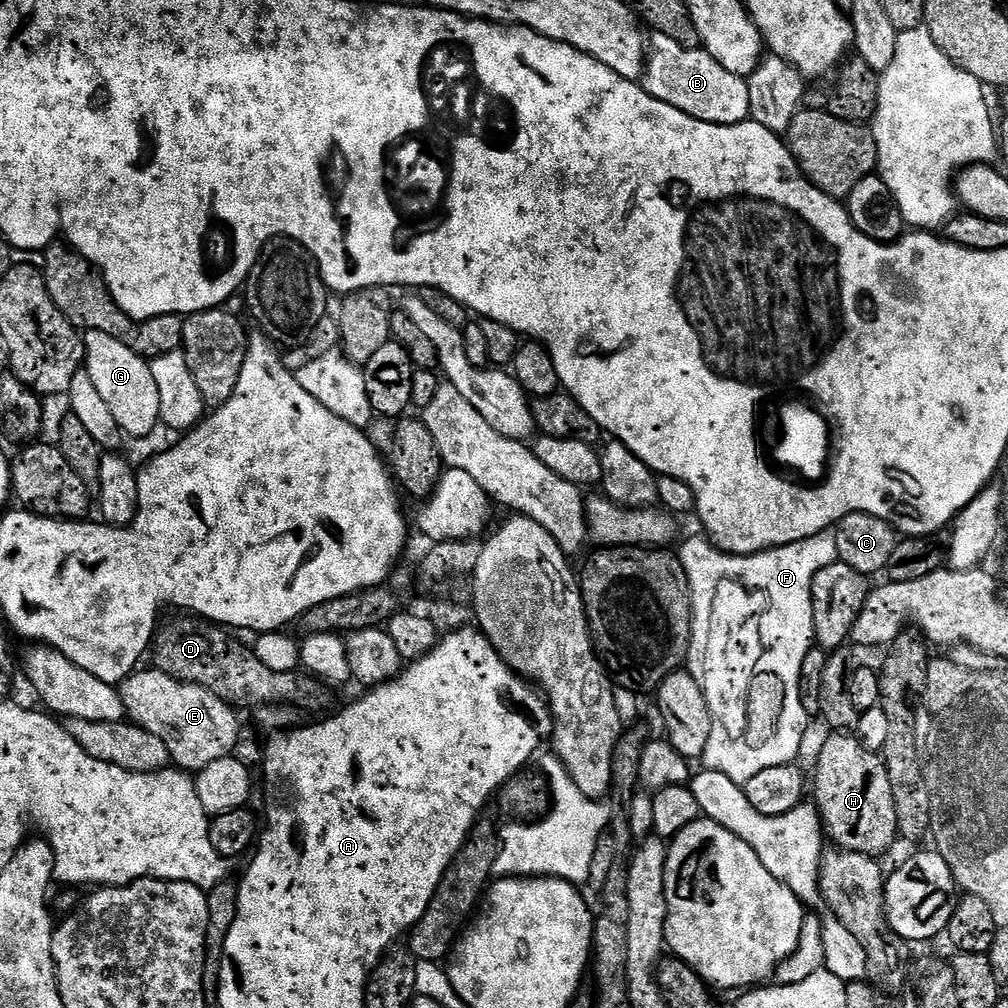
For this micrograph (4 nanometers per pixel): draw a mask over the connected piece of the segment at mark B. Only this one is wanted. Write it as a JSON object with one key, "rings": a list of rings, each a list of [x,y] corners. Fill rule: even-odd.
{"rings":[[[661,32],[649,37],[642,87],[652,97],[699,121],[714,125],[736,125],[750,118],[750,92],[745,77],[726,70],[703,48],[686,48]]]}

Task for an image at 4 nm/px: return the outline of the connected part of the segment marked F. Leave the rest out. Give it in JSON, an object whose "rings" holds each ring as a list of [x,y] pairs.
{"rings":[[[831,531],[819,532],[805,540],[799,540],[793,544],[786,546],[778,546],[777,548],[767,548],[764,552],[755,552],[749,556],[735,556],[733,552],[723,552],[721,548],[716,547],[711,539],[705,538],[703,535],[692,536],[685,542],[681,548],[678,548],[678,555],[682,566],[686,570],[686,578],[690,586],[690,594],[692,595],[692,641],[690,642],[690,650],[688,651],[688,659],[686,662],[718,662],[710,668],[716,668],[714,672],[722,672],[720,668],[724,666],[728,670],[726,664],[740,664],[738,670],[740,674],[744,672],[744,682],[746,684],[752,678],[758,678],[764,672],[764,666],[768,662],[768,670],[774,670],[774,700],[772,704],[762,704],[762,722],[752,722],[754,730],[742,730],[736,740],[726,738],[726,734],[722,734],[720,730],[710,730],[710,742],[706,742],[706,750],[702,757],[702,764],[705,769],[710,771],[717,771],[719,774],[726,774],[726,777],[733,780],[738,785],[743,785],[750,782],[750,778],[754,778],[754,774],[760,773],[762,770],[770,770],[770,766],[782,766],[783,764],[793,763],[797,758],[796,755],[800,752],[800,747],[804,744],[804,723],[810,720],[809,713],[805,712],[802,702],[800,701],[800,671],[802,670],[802,658],[806,658],[806,654],[814,647],[814,618],[812,617],[812,583],[814,582],[814,574],[818,574],[818,570],[822,570],[822,566],[830,566],[837,563],[838,560],[838,546],[836,545],[835,535]]]}

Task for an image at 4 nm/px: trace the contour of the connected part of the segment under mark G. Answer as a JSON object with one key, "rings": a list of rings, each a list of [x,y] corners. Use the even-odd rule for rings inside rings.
{"rings":[[[85,331],[82,339],[86,370],[98,394],[102,394],[106,406],[110,406],[117,429],[128,436],[150,435],[160,424],[158,382],[154,382],[151,363],[143,356],[134,354],[130,346],[122,346],[118,338],[110,338],[110,334]]]}

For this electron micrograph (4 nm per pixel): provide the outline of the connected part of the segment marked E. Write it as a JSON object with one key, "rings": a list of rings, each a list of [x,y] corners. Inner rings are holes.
{"rings":[[[137,670],[120,681],[118,691],[127,719],[162,738],[177,769],[196,774],[218,759],[231,757],[240,740],[237,709],[202,686],[186,684],[159,670],[151,671]]]}

